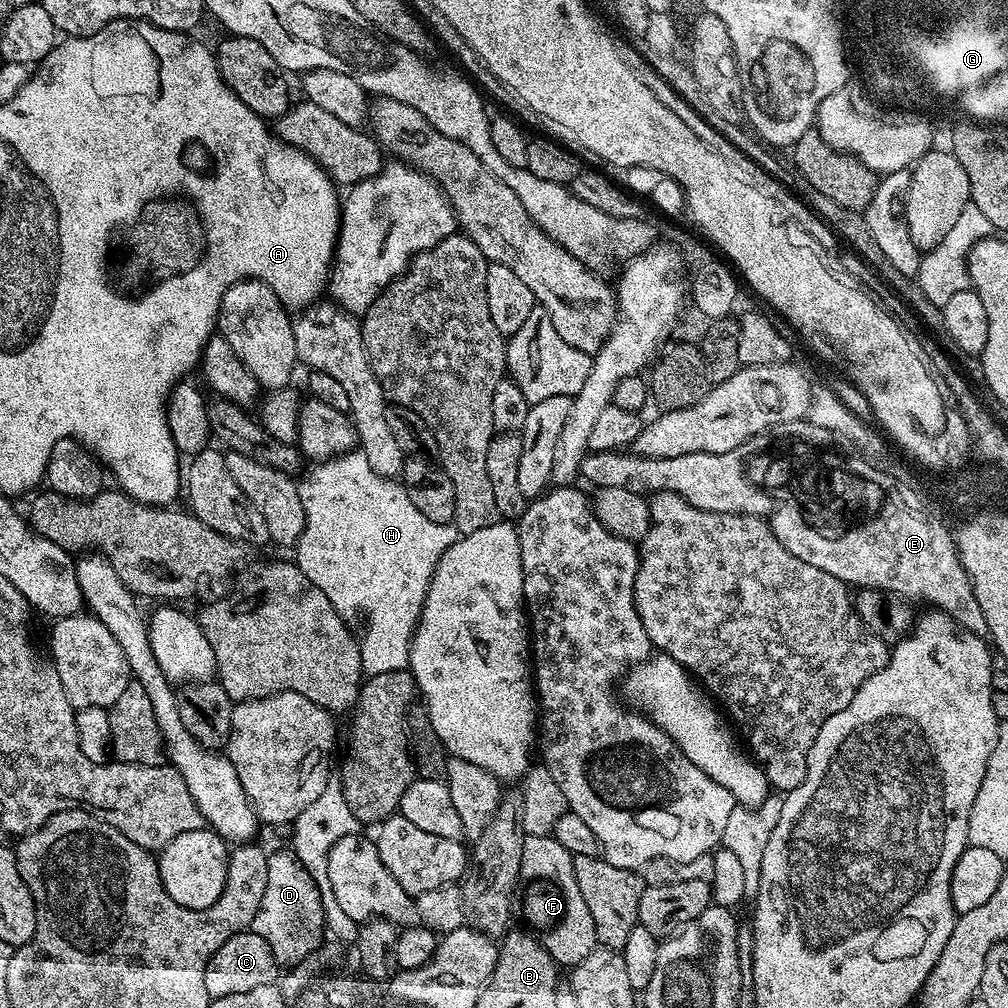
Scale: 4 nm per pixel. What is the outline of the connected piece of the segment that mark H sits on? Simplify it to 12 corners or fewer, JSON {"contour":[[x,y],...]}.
{"contour":[[362,450],[298,484],[294,563],[403,672],[460,539]]}

